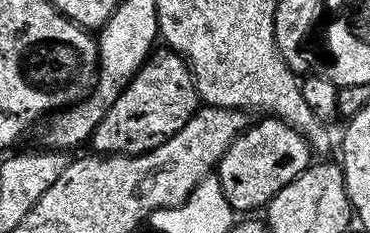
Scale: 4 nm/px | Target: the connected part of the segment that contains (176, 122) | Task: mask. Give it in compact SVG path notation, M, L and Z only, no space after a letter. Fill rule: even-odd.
M161 48L150 57L107 108L91 139L98 155L146 154L171 140L199 109L193 70L176 50ZM161 50L161 51L160 51Z

